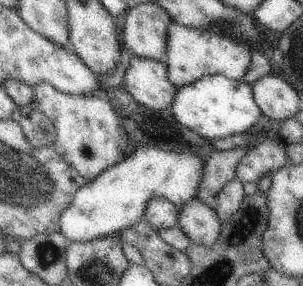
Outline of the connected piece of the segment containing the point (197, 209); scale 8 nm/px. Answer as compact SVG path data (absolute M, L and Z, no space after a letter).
M195 197L178 212L177 227L191 243L209 246L221 230L221 219L214 208Z

